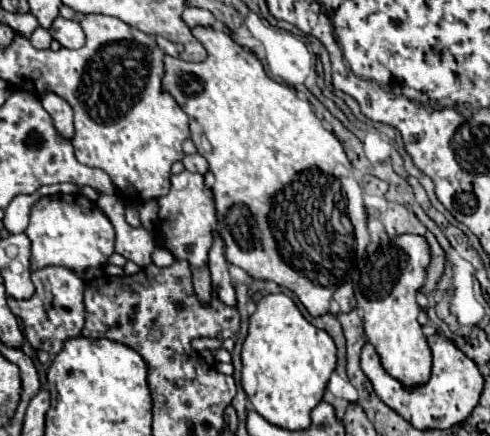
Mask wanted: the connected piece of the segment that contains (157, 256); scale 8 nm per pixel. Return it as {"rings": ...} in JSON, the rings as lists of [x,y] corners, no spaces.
{"rings":[[[156,248],[152,254],[152,262],[156,266],[172,266],[176,262],[176,258],[172,256],[172,252],[168,248]]]}

